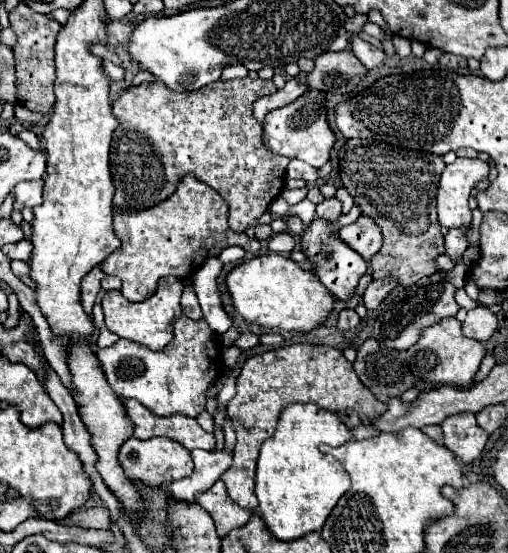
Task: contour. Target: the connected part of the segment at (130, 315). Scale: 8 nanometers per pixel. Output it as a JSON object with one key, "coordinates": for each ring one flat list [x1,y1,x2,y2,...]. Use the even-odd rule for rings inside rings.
{"coordinates":[[166,277,158,281,158,289,156,293,140,303,132,303,128,301,120,291,108,291,102,299,102,309,104,309,104,321,106,327,116,333,118,337,136,341,140,345,146,345,152,351,164,349,170,339,174,337,174,321,182,315,182,307,180,307,180,297,182,297,184,285,182,281,174,279,174,277]]}

